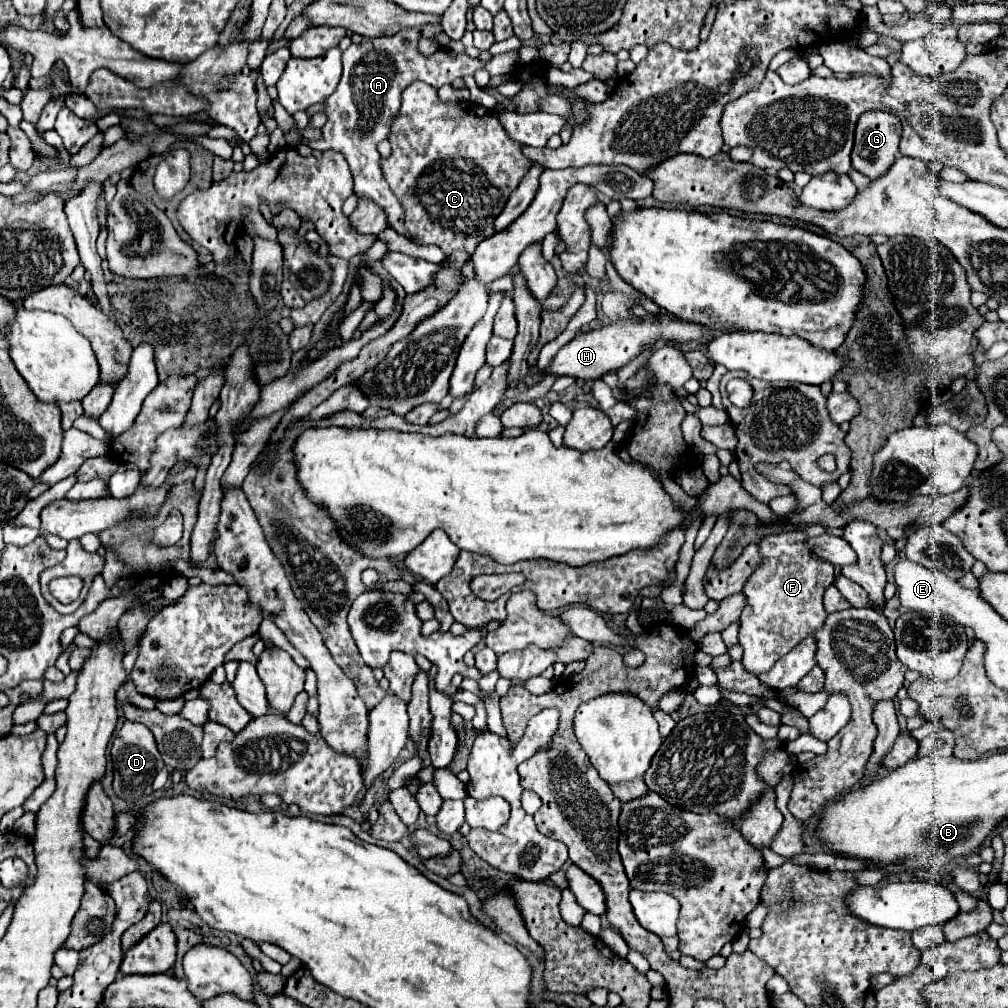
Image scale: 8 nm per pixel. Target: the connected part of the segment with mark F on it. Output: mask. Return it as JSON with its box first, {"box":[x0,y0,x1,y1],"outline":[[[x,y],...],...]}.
{"box":[740,531,834,673],"outline":[[[788,531],[780,535],[772,535],[760,541],[760,567],[756,567],[756,573],[746,581],[742,587],[742,593],[746,597],[746,607],[740,615],[740,645],[744,649],[744,667],[754,673],[766,673],[772,669],[772,665],[786,655],[790,649],[794,649],[804,637],[808,637],[812,631],[820,629],[824,625],[824,619],[828,613],[824,611],[822,597],[828,585],[834,583],[834,567],[822,559],[816,559],[816,555],[808,549],[808,535],[802,531]]]}

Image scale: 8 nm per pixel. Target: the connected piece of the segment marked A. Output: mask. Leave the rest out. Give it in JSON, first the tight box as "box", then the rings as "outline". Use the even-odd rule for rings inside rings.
{"box":[302,29,522,237],"outline":[[[402,29],[394,37],[364,39],[358,45],[352,43],[342,53],[344,73],[342,73],[340,85],[326,99],[328,123],[322,127],[322,139],[318,141],[302,139],[304,145],[318,151],[326,151],[326,149],[340,151],[352,169],[354,193],[360,195],[362,199],[374,201],[386,213],[388,227],[404,237],[408,237],[408,231],[404,229],[404,209],[382,177],[380,153],[376,151],[376,143],[382,139],[388,139],[390,123],[394,121],[400,109],[402,91],[414,81],[424,81],[430,87],[440,89],[442,85],[452,83],[458,77],[474,75],[476,69],[488,69],[490,75],[508,75],[522,65],[518,51],[496,55],[490,63],[482,63],[480,59],[472,59],[464,53],[456,55],[452,51],[438,51],[430,57],[424,57],[418,53],[418,39],[420,39],[418,29]]]}

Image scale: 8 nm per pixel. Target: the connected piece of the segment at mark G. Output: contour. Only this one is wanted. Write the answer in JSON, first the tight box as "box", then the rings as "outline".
{"box":[852,111,900,179],"outline":[[[868,111],[856,125],[852,167],[862,175],[876,179],[896,161],[900,141],[900,121],[886,111]]]}

